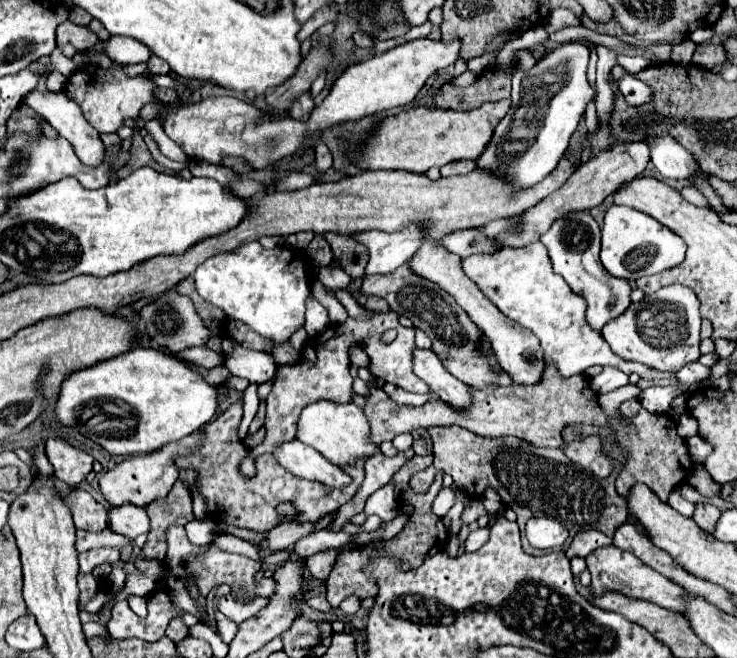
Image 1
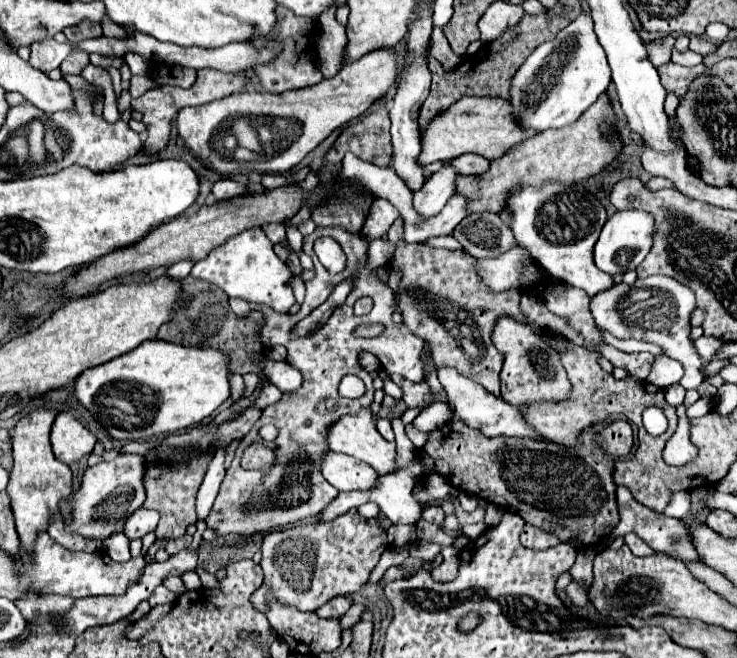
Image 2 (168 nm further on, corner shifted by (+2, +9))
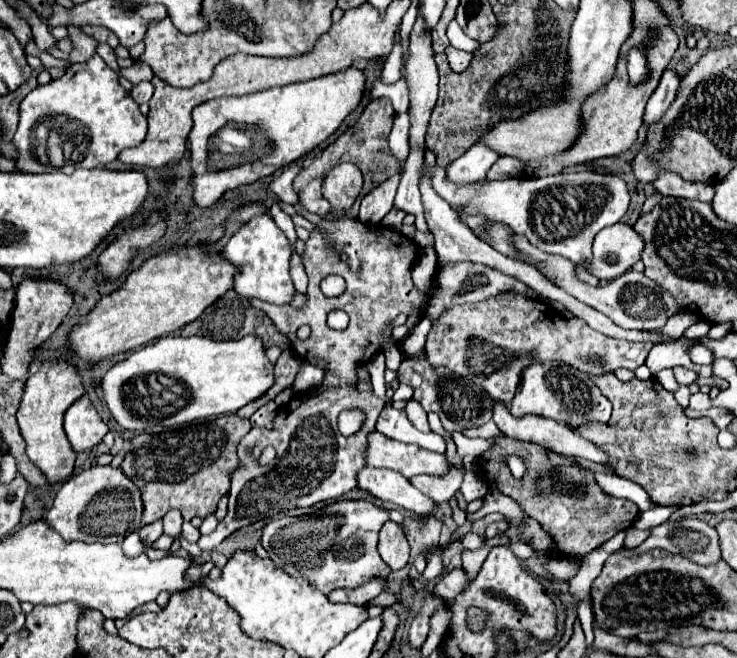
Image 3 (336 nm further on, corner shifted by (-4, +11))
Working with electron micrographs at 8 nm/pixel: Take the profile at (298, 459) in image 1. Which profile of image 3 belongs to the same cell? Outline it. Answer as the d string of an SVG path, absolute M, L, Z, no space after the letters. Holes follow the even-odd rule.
M362 468L358 476L358 486L370 492L374 498L390 502L390 506L400 506L402 510L412 512L418 518L436 516L440 508L432 498L416 490L408 482L408 478L386 468Z

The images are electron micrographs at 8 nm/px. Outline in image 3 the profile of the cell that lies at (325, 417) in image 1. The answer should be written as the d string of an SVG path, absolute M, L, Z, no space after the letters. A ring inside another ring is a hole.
M372 432L368 438L368 466L388 468L400 472L406 478L416 474L446 476L450 472L450 462L444 454L424 450L416 444L404 444Z

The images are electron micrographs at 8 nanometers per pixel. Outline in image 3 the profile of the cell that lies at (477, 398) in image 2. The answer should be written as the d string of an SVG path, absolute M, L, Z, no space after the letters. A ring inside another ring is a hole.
M496 402L496 412L494 412L494 422L496 426L508 436L508 438L516 438L516 440L526 440L526 442L534 442L534 444L540 444L540 446L546 446L546 448L552 448L554 452L558 454L564 454L564 456L576 456L576 458L584 458L584 460L592 460L596 464L602 464L606 466L612 474L616 474L616 470L610 466L610 460L608 460L608 454L598 448L594 442L582 438L578 434L576 428L570 428L570 426L564 426L556 420L548 420L548 418L536 418L536 416L522 416L522 418L514 418L508 408L500 402Z

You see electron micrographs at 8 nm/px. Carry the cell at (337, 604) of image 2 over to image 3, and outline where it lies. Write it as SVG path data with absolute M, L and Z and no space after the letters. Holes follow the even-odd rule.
M372 578L368 584L360 584L358 588L334 590L328 598L330 598L330 602L350 602L350 604L362 606L362 604L368 604L372 598L376 598L384 590L384 586L386 586L386 580Z

